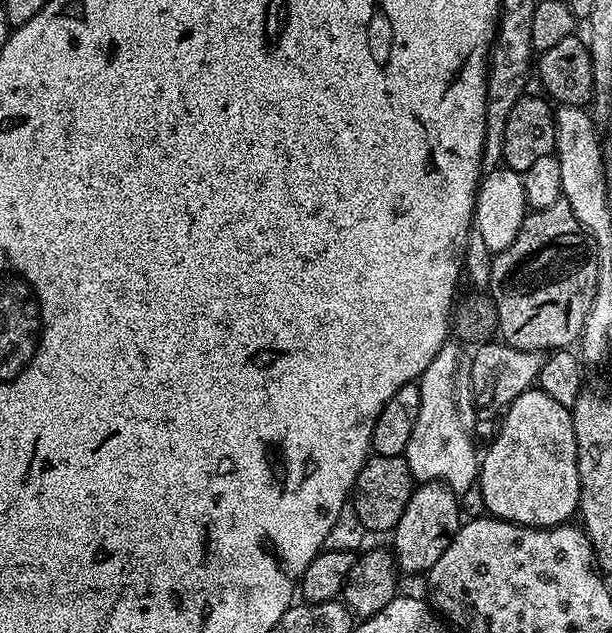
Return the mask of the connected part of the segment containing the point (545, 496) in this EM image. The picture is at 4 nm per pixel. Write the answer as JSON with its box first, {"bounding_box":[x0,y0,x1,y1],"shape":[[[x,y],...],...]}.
{"bounding_box":[479,390,581,528],"shape":[[[530,390],[519,394],[504,409],[505,421],[501,424],[501,429],[497,432],[497,437],[493,440],[493,445],[489,449],[484,449],[479,460],[479,489],[481,488],[481,500],[485,503],[484,511],[490,516],[496,516],[498,520],[510,520],[512,524],[522,524],[525,528],[553,528],[556,524],[566,523],[570,519],[569,515],[578,511],[581,502],[581,483],[579,482],[579,470],[577,469],[577,439],[573,429],[573,417],[570,409],[564,408],[555,398],[548,396],[546,392],[540,390]]]}

